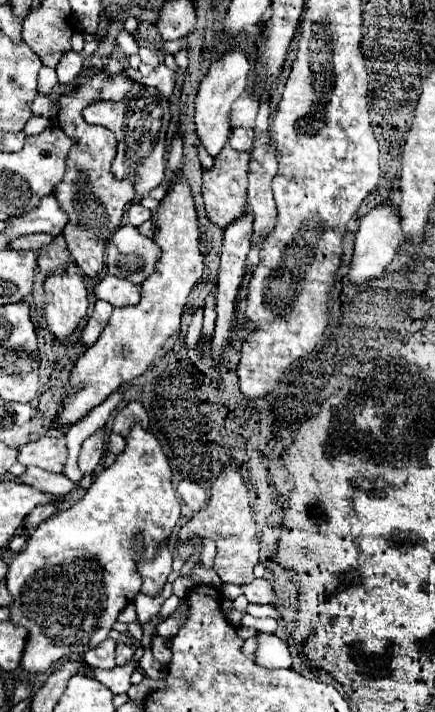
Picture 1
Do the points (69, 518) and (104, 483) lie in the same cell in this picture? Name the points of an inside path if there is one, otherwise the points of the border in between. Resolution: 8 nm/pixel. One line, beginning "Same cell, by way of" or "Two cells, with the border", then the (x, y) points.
Same cell, by way of (89, 503)

